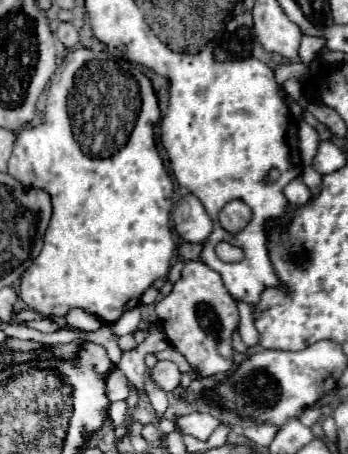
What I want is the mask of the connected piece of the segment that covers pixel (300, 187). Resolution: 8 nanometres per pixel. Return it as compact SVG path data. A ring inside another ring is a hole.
M296 177L284 187L284 195L292 205L304 205L310 199L310 189L304 185L302 177Z

